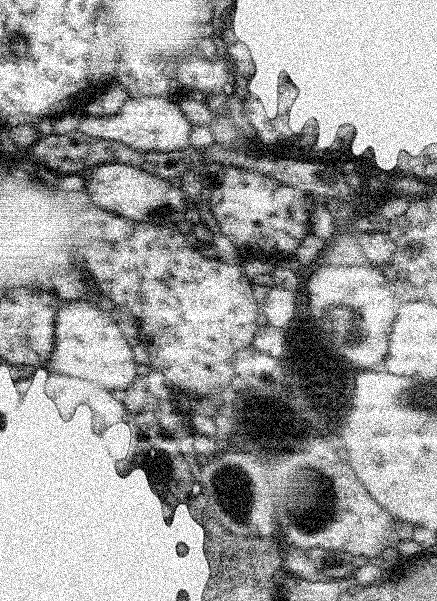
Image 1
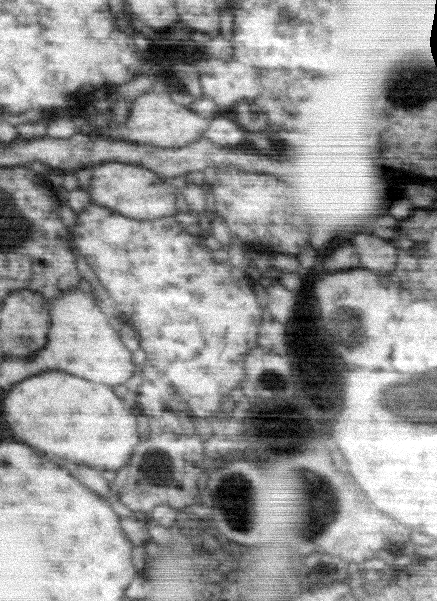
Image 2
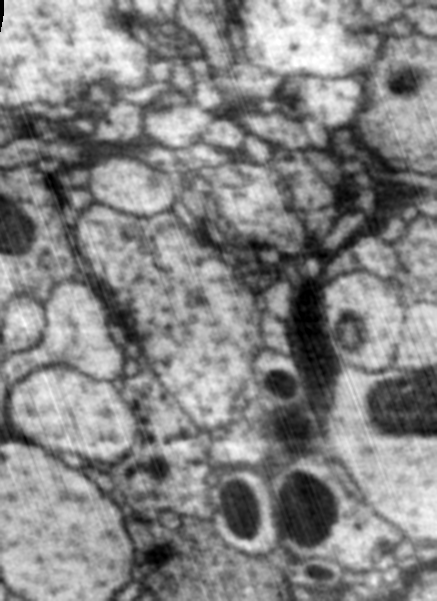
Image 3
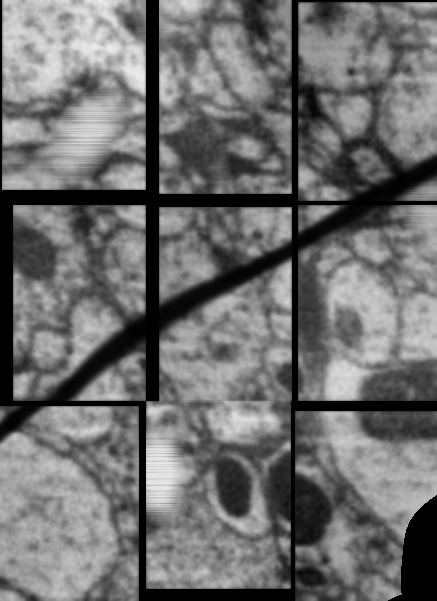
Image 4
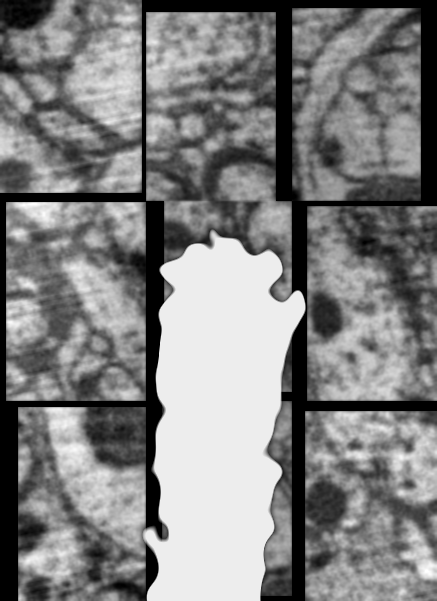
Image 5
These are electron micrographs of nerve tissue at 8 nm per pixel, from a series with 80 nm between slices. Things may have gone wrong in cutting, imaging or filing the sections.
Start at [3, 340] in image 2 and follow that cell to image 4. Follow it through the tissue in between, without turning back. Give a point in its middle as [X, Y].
[51, 347]

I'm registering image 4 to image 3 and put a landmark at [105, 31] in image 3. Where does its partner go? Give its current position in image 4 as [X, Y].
[113, 33]

